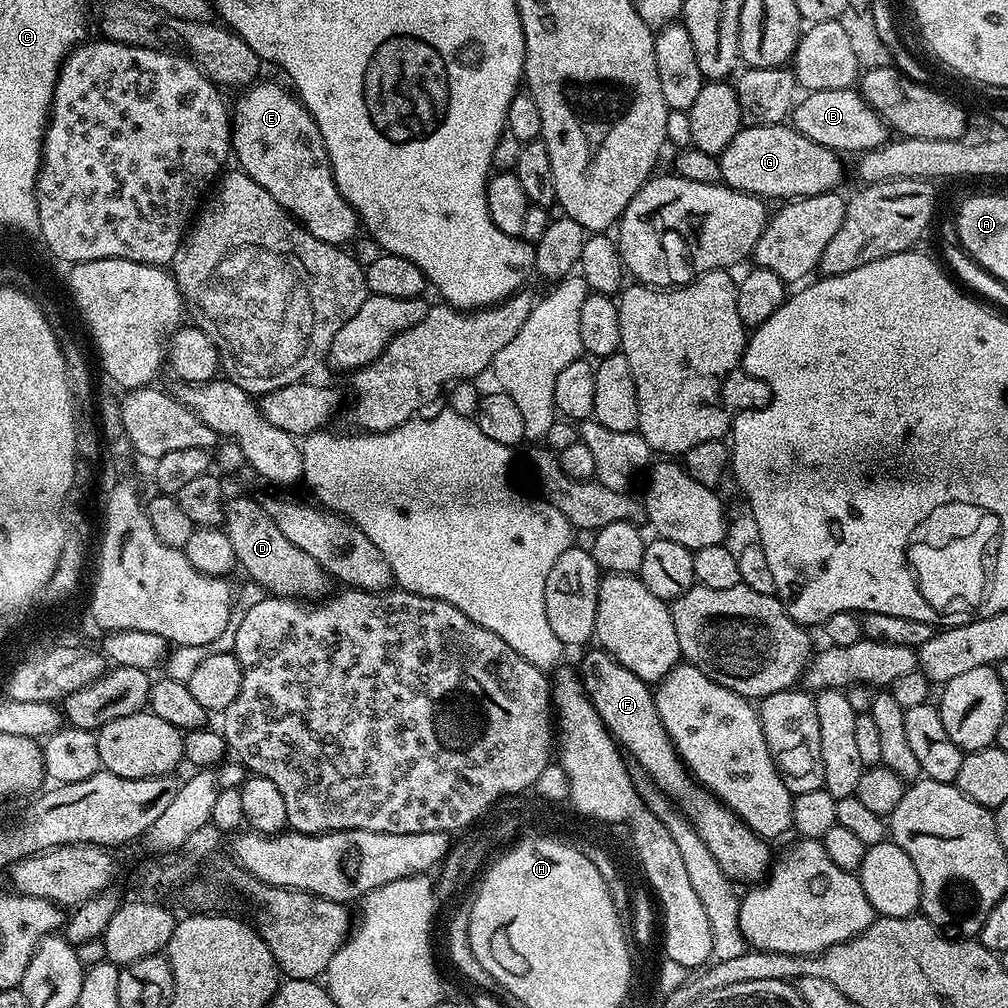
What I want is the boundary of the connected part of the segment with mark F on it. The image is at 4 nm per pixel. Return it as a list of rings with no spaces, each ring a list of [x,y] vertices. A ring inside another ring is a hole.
[[[592,646],[588,650],[589,652],[580,660],[580,668],[578,667],[580,685],[590,698],[594,710],[608,727],[608,731],[633,759],[642,764],[656,787],[696,828],[698,836],[712,852],[728,879],[733,882],[761,881],[770,867],[769,841],[750,830],[748,824],[740,821],[731,808],[725,807],[724,801],[717,799],[705,785],[698,782],[689,769],[685,768],[680,753],[668,737],[666,726],[662,726],[656,697],[646,681],[638,678],[638,674],[630,674],[626,666],[622,666],[603,648]]]

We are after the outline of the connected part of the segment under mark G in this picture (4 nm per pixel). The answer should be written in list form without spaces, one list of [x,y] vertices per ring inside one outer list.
[[[787,123],[741,127],[740,132],[734,134],[734,142],[726,146],[718,159],[721,181],[728,187],[775,202],[835,192],[844,176],[844,164],[840,161],[843,159],[838,153],[812,142]]]

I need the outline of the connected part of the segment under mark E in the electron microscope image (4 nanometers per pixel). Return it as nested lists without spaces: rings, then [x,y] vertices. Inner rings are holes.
[[[263,80],[251,85],[241,95],[245,96],[237,102],[236,108],[234,104],[231,151],[234,153],[234,160],[240,163],[237,164],[239,171],[254,178],[254,182],[258,182],[258,186],[262,186],[266,194],[270,194],[270,198],[278,202],[278,206],[285,208],[293,220],[300,221],[310,234],[314,234],[314,238],[337,246],[351,245],[357,239],[356,231],[361,231],[360,218],[348,205],[346,198],[342,198],[334,182],[326,142],[322,142],[322,134],[314,118],[287,87],[284,89],[272,80]]]

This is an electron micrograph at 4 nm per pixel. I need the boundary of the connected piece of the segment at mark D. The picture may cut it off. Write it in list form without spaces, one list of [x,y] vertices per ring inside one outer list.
[[[236,496],[224,506],[224,533],[230,538],[230,546],[234,546],[237,565],[257,584],[265,588],[265,593],[274,596],[299,598],[304,602],[312,602],[317,598],[329,595],[328,582],[330,576],[314,558],[294,546],[286,535],[278,530],[269,509],[248,496]]]

